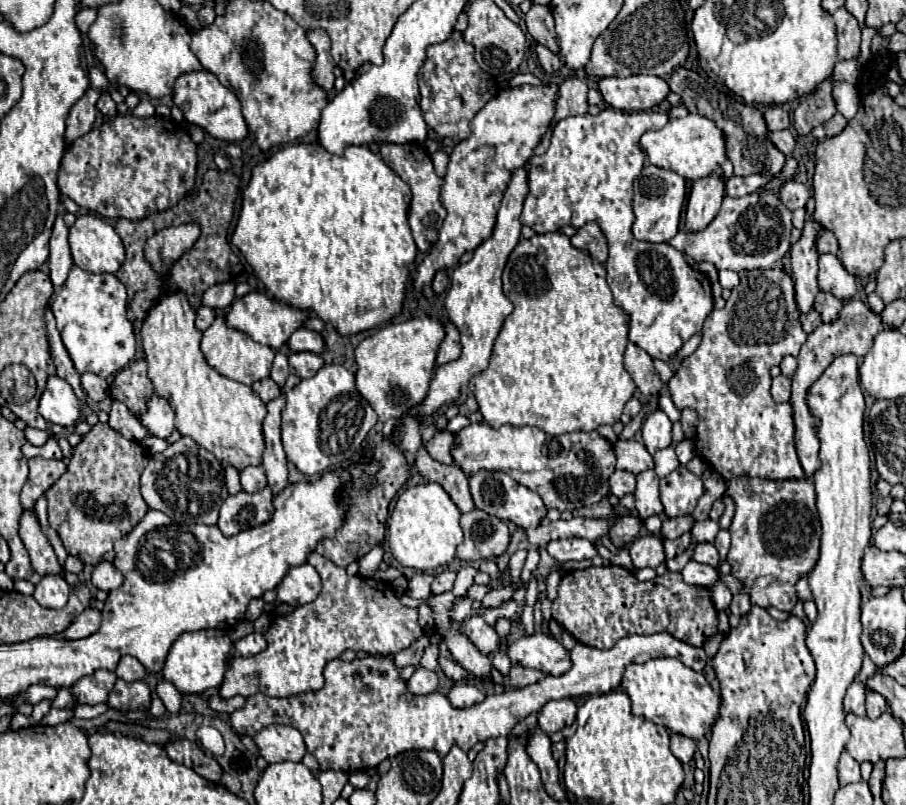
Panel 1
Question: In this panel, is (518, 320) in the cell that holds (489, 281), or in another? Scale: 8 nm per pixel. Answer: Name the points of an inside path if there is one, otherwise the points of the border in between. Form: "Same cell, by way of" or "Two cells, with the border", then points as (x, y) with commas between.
Two cells, with the border (488, 366), (495, 339), (497, 339), (505, 319), (514, 309), (511, 301), (504, 294), (502, 274), (509, 255), (517, 246), (519, 239), (522, 238)

